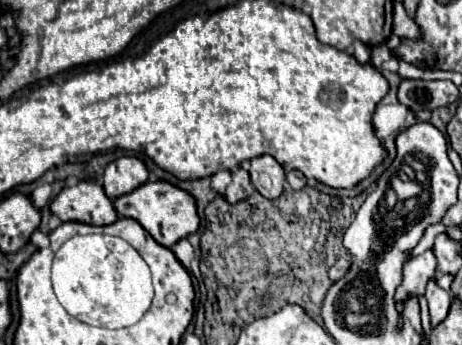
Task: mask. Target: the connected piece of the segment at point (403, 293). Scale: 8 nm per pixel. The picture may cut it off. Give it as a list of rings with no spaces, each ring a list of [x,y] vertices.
[[[431,250],[411,258],[403,266],[403,280],[401,280],[401,286],[397,288],[399,300],[395,300],[399,312],[405,308],[405,298],[409,298],[409,294],[417,294],[417,298],[425,294],[425,284],[429,278],[435,276],[435,270],[437,270],[437,260]]]

